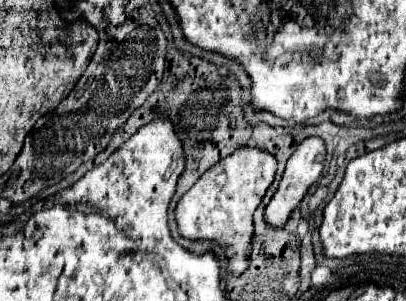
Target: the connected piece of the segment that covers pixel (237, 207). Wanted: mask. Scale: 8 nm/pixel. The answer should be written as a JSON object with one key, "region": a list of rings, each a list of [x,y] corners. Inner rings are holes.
{"region":[[[238,147],[232,155],[210,167],[196,185],[178,201],[176,221],[182,237],[212,239],[226,247],[230,269],[240,275],[248,267],[252,215],[276,175],[276,157],[258,147]]]}

